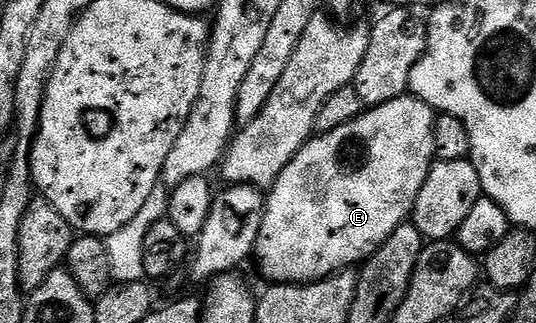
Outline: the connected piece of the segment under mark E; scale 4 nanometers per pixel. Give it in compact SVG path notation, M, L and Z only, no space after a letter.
M406 95L396 97L382 105L374 105L366 108L351 123L343 123L343 127L335 127L335 131L318 133L309 138L308 143L287 163L279 175L279 179L268 190L265 197L265 214L263 223L259 227L259 237L253 248L253 257L257 261L257 269L266 277L266 282L278 285L308 285L314 281L324 281L326 277L332 277L335 273L348 270L350 267L360 266L368 261L369 256L385 242L387 235L395 231L395 227L406 224L410 220L415 199L423 187L423 183L429 174L429 166L433 164L433 123L434 110L421 102L418 97Z

